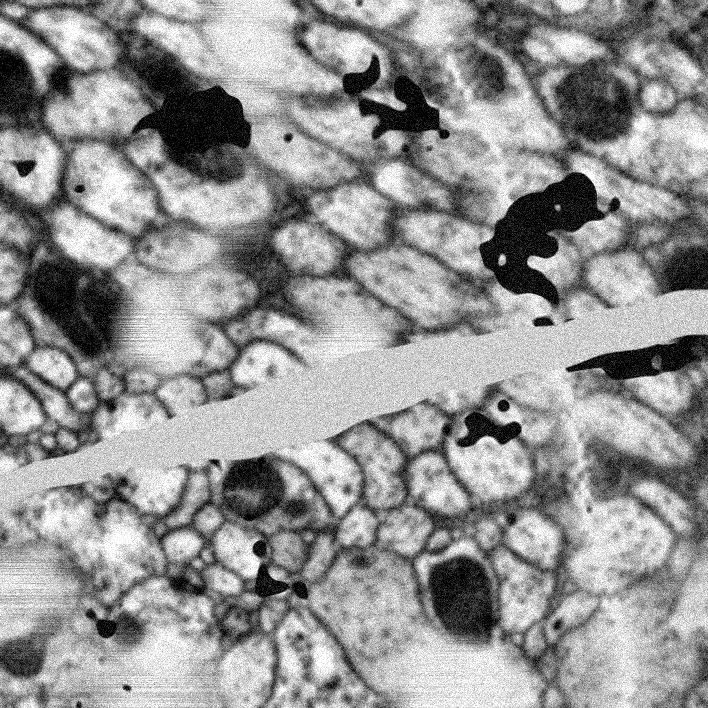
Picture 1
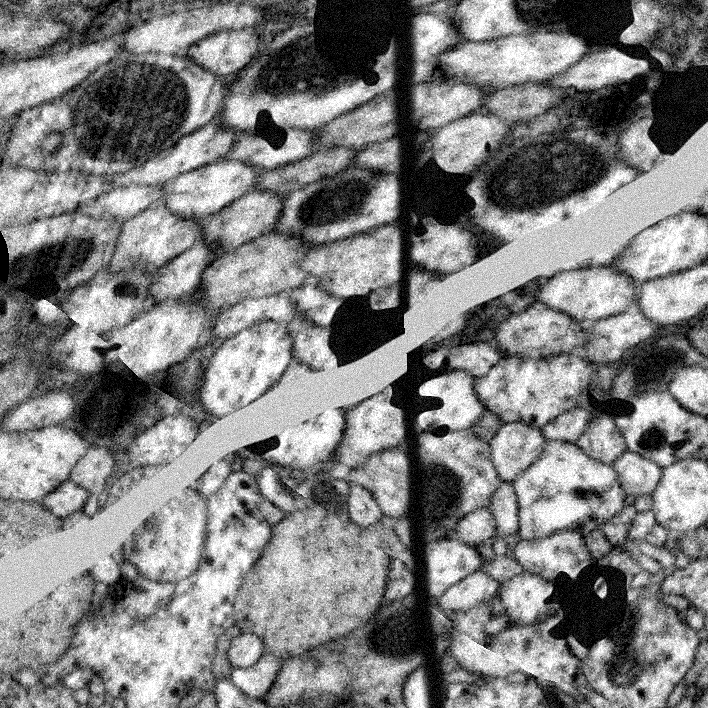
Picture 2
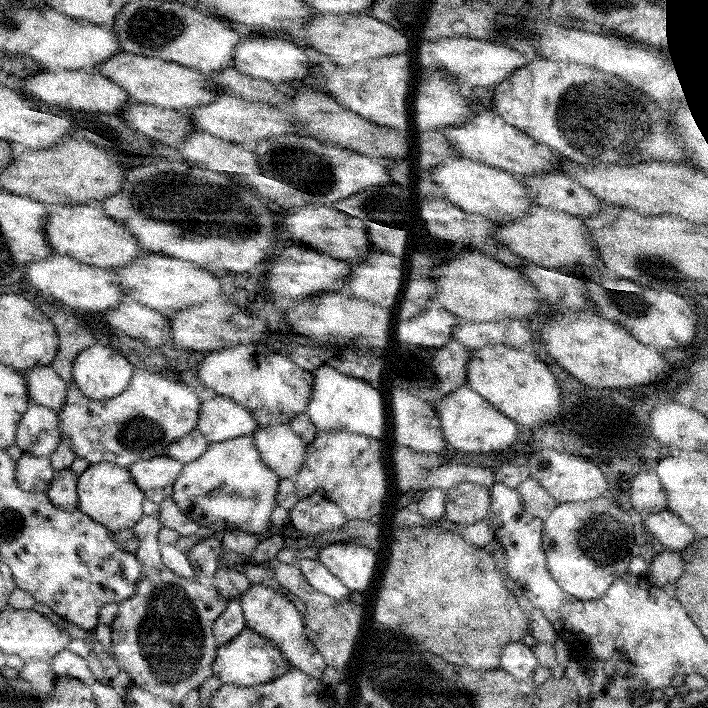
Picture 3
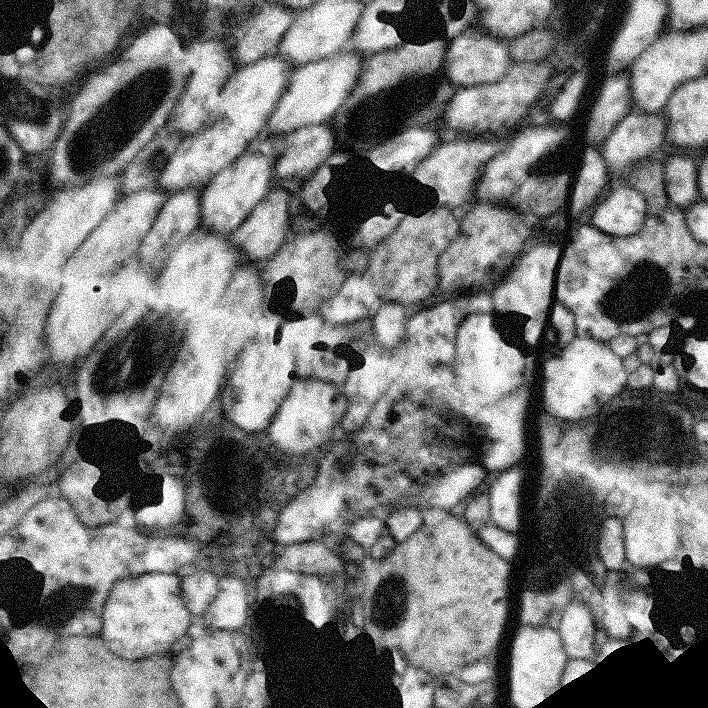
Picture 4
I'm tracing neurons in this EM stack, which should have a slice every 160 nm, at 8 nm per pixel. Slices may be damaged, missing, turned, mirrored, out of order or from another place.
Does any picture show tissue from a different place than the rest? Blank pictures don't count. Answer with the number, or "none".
none

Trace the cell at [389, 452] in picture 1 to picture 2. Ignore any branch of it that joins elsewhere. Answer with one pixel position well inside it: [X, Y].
[377, 424]

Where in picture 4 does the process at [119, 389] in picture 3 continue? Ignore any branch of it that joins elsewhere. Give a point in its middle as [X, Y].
[622, 215]

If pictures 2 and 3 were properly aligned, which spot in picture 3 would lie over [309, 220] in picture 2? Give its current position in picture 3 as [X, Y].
[466, 255]

